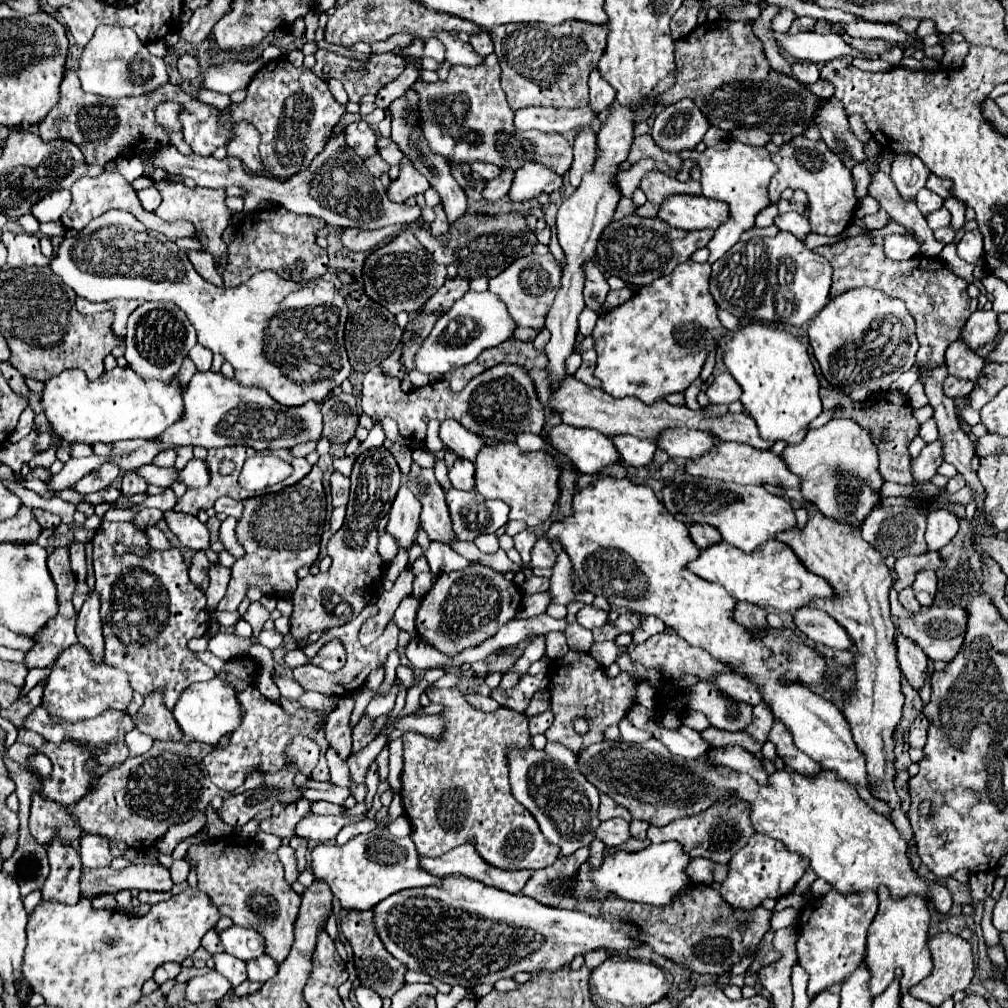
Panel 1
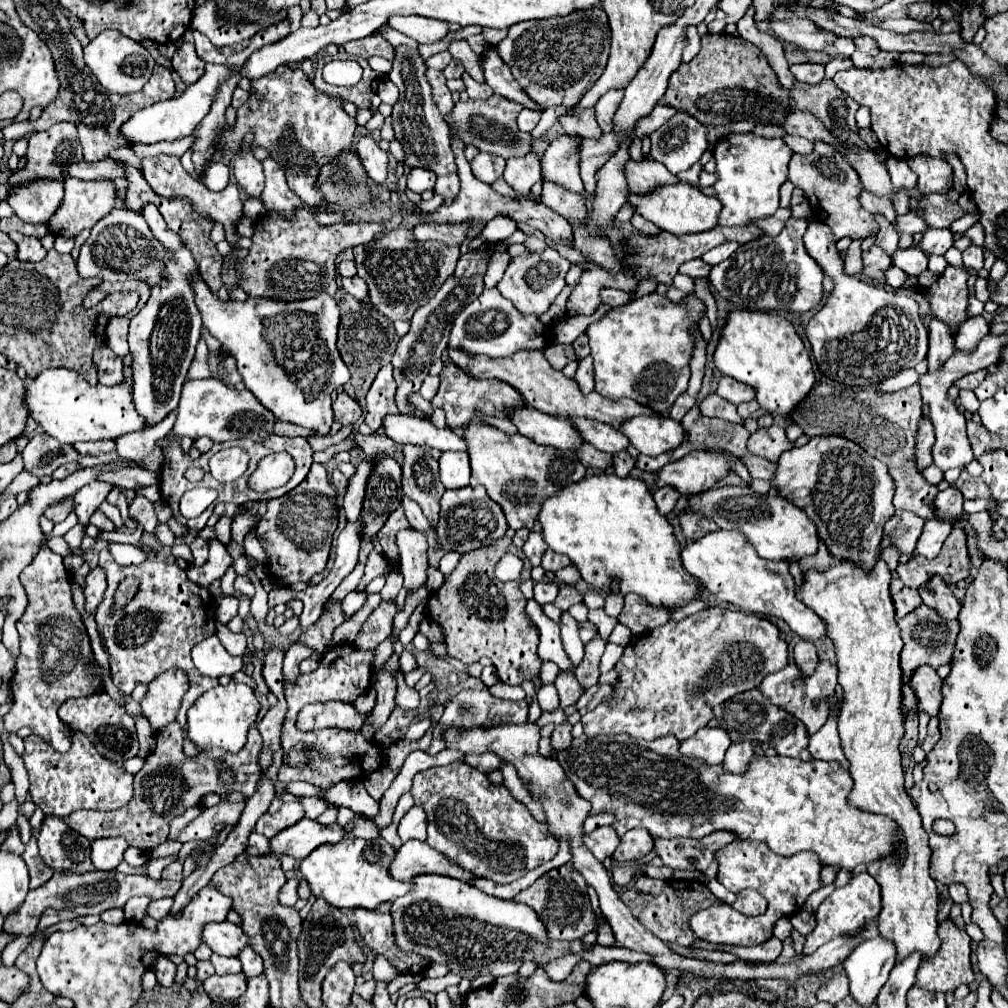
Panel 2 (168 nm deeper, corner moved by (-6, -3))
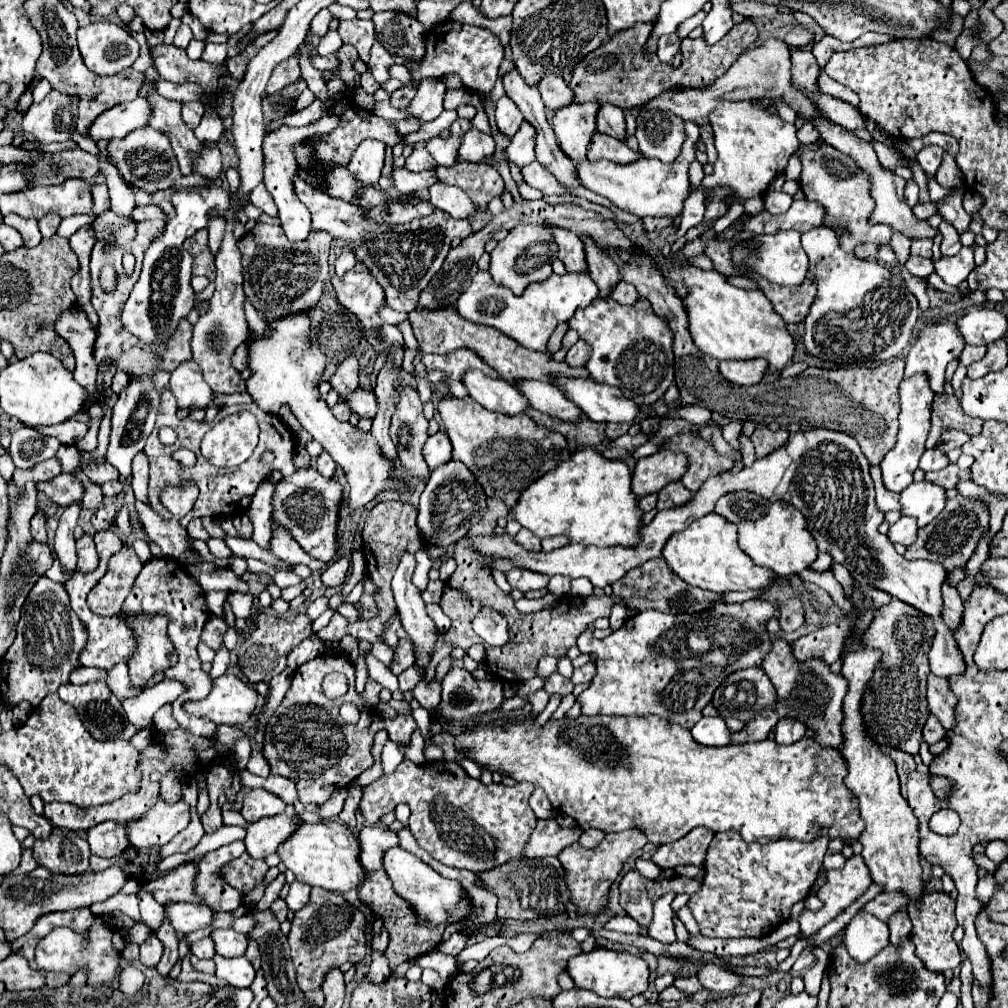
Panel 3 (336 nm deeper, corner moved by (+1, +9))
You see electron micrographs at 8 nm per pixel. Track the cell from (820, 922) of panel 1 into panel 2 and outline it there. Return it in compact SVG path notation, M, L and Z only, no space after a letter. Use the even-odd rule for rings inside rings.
M857 873L851 877L851 881L841 887L835 889L817 909L817 925L815 929L805 937L805 947L803 953L813 953L819 945L839 937L839 935L857 935L861 933L869 921L873 921L881 911L881 895L879 895L879 883L867 873Z

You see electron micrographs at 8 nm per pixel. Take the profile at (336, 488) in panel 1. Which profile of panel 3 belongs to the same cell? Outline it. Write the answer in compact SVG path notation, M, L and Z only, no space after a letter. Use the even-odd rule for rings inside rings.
M324 451L324 453L318 457L318 461L316 461L316 469L318 469L324 477L332 477L334 471L336 471L336 463L334 463L332 457Z

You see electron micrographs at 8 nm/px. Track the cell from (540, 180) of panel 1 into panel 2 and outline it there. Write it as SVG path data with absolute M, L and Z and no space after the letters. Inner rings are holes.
M557 137L555 141L551 141L549 149L545 151L545 155L541 157L541 179L547 181L551 179L551 183L559 183L561 187L567 187L567 191L575 191L575 193L583 193L583 181L579 177L579 157L577 157L577 147L579 147L579 137Z

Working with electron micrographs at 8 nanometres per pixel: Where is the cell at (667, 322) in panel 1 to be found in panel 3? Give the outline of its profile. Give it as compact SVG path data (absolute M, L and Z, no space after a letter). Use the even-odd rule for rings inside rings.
M612 297L594 299L586 309L576 311L570 327L580 333L580 339L592 345L592 357L586 365L592 379L620 387L626 399L654 405L674 383L672 331L664 319L654 315L646 299L640 299L632 307L618 305Z

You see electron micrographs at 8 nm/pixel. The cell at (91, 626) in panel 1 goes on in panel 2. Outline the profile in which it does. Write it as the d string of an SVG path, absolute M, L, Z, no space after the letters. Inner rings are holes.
M99 567L91 569L91 573L87 575L87 587L85 587L85 611L89 615L95 615L99 603L103 601L105 589L107 589L105 573Z

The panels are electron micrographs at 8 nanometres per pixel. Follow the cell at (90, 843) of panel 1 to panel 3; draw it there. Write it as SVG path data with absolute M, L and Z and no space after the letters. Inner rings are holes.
M104 821L88 831L86 841L88 841L90 851L94 855L104 857L104 859L112 859L128 847L128 833L126 833L124 825Z

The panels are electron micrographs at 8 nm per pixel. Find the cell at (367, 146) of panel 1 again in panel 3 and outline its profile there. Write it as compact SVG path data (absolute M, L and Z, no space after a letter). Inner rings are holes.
M366 139L354 151L354 157L348 167L352 175L356 175L356 181L360 183L360 187L376 187L384 167L384 149L386 149L384 143Z

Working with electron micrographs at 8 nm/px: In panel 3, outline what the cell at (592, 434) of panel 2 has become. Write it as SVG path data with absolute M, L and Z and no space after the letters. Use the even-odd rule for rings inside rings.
M518 379L516 383L512 383L526 399L528 403L550 415L550 417L558 417L562 421L570 421L576 423L582 415L582 411L570 403L562 391L556 389L556 385L552 383L544 383L544 381L534 381L534 379Z

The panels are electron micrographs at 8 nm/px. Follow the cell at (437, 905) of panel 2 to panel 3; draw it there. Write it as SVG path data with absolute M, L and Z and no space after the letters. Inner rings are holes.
M392 847L384 853L384 869L394 883L394 891L414 905L416 913L422 919L422 925L426 927L436 927L438 923L444 923L448 919L448 909L452 909L464 899L464 889L458 881L444 879L430 865L422 863L418 857L400 847Z

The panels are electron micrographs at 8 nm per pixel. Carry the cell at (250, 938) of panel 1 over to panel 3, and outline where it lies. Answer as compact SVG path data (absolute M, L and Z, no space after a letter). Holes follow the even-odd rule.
M170 903L166 911L168 911L168 921L172 923L172 929L184 935L200 927L208 927L214 915L210 907L194 905L194 903Z

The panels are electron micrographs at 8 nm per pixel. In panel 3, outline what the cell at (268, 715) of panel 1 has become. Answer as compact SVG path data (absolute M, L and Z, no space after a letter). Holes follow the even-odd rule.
M320 655L312 661L306 661L302 667L294 671L292 687L286 693L286 701L280 703L280 707L272 713L272 721L268 723L268 731L264 731L264 759L270 765L270 771L274 775L288 777L296 783L298 787L298 799L304 805L318 803L322 805L334 789L350 785L362 771L372 767L372 739L376 729L386 729L389 739L394 743L410 743L410 735L416 729L416 721L412 715L399 714L396 719L386 721L382 717L376 719L376 715L370 711L362 711L362 717L356 725L344 723L342 717L338 715L338 707L344 701L354 701L358 707L364 707L362 699L356 697L354 691L354 665L344 657L328 657ZM330 671L340 671L348 675L350 691L336 699L330 701L322 693L322 679Z

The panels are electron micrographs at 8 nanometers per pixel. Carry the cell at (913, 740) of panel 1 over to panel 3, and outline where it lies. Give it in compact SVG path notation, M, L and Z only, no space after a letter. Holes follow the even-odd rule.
M930 715L930 719L924 725L924 741L928 745L934 745L934 743L938 743L944 737L946 737L946 729L942 727L942 723L934 715Z

